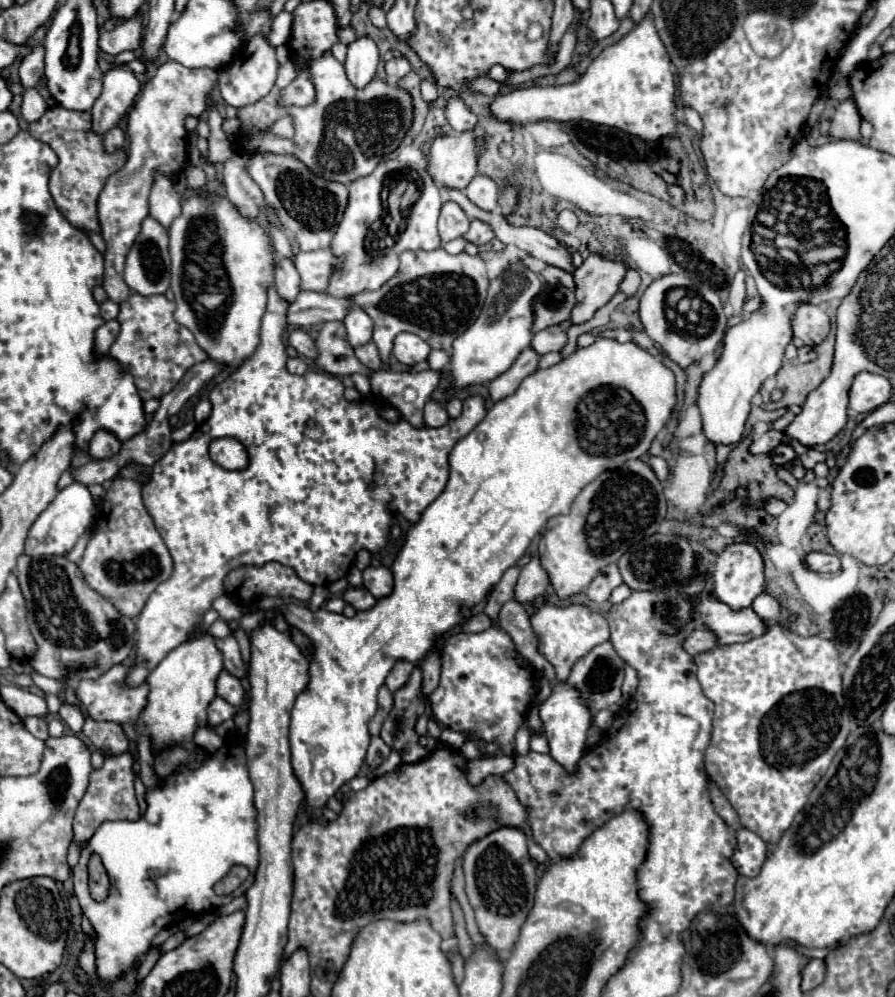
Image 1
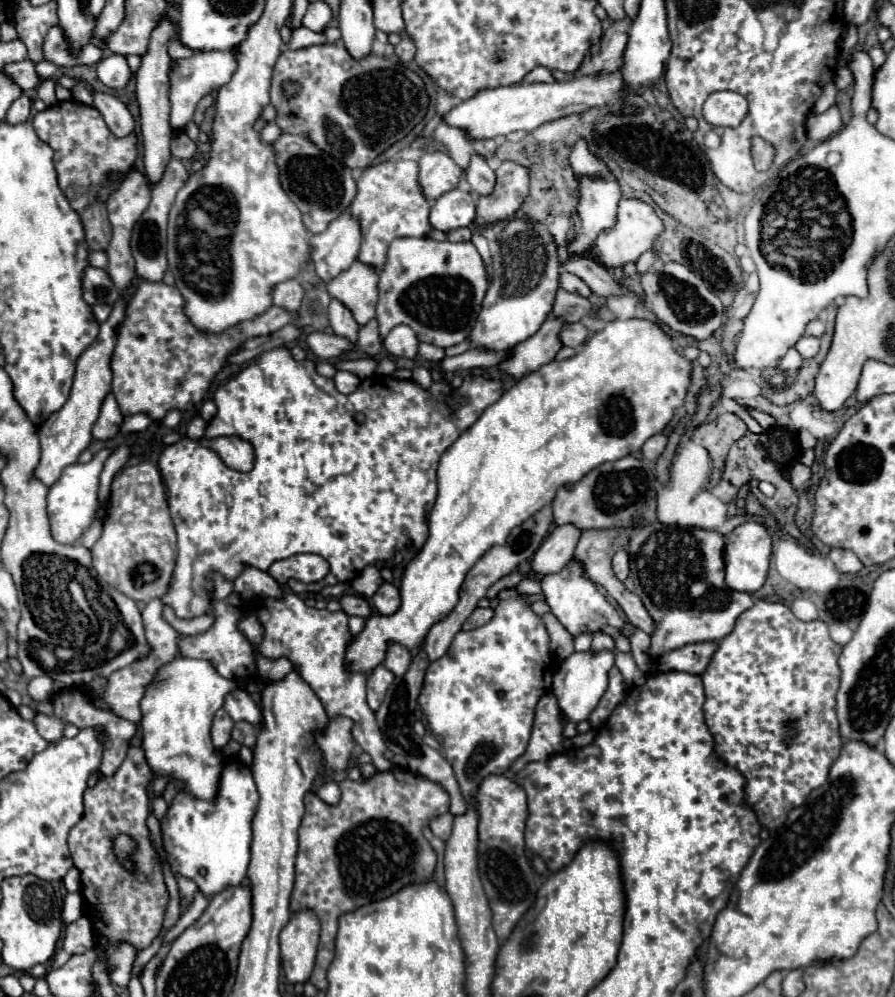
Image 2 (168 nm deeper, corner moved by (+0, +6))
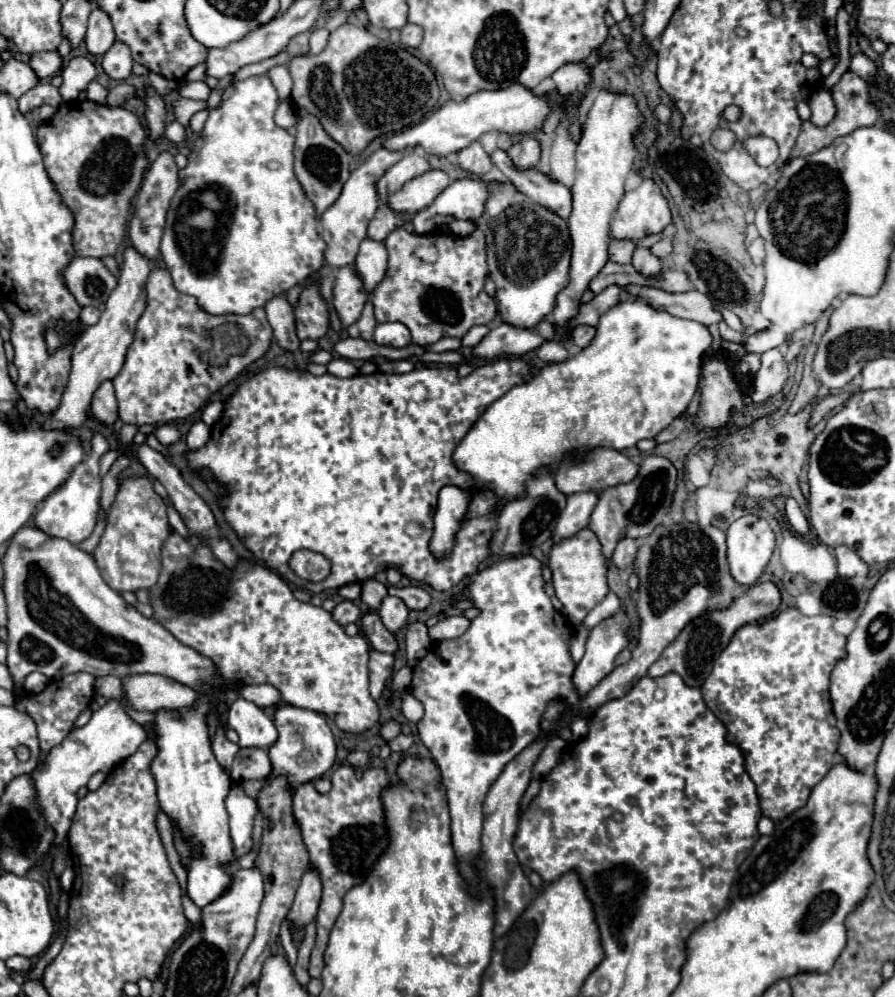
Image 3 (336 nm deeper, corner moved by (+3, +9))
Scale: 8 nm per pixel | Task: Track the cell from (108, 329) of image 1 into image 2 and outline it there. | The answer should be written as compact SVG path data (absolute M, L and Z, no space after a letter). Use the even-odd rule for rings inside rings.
M117 300L111 310L111 316L107 318L107 322L101 324L99 336L77 360L77 372L75 372L69 400L65 402L65 406L61 410L51 414L49 420L39 428L39 440L43 442L43 452L41 452L39 466L35 468L35 478L39 478L39 482L43 482L47 488L51 488L61 478L63 468L77 462L79 454L91 442L91 428L99 416L101 402L109 394L109 388L111 388L113 376L111 376L109 360L111 360L111 352L117 342L117 328L123 320L125 320L125 302Z

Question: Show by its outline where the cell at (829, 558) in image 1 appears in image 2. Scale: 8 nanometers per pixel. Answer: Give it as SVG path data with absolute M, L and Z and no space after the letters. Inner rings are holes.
M833 548L829 552L831 562L837 566L839 572L859 572L863 568L861 560L851 552L851 550L843 550L843 548Z

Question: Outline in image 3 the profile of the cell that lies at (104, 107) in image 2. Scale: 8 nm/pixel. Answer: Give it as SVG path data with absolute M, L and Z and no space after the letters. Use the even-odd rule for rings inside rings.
M126 83L116 85L114 89L108 91L108 105L110 105L110 107L118 107L118 105L122 105L126 99L130 99L132 95L134 95L134 85L126 85Z

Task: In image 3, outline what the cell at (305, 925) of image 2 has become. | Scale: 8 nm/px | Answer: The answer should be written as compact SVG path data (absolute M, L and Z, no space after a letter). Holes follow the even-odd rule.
M308 869L302 875L300 887L296 891L296 899L294 905L288 913L288 921L292 925L308 925L316 913L318 913L318 905L320 905L320 897L322 897L322 881L316 869Z

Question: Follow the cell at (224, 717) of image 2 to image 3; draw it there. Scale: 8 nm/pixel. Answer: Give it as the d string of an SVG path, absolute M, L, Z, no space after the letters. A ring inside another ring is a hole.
M220 727L218 733L216 733L216 737L214 737L214 741L212 741L212 751L214 751L214 755L216 755L216 761L224 767L224 771L230 773L230 767L232 767L232 761L234 761L238 749L240 749L240 747L238 747L236 743L230 743L230 741L226 739L224 729Z

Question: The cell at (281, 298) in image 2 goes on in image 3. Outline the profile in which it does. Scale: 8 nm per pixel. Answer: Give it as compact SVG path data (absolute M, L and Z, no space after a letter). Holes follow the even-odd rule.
M284 295L274 297L266 307L268 323L274 331L276 343L286 349L286 351L298 351L300 349L300 339L296 335L296 325L294 325L294 309L286 301Z

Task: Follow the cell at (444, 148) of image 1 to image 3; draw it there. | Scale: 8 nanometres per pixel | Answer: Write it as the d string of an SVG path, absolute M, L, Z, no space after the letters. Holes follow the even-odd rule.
M432 169L408 181L400 191L388 195L388 207L392 207L396 213L418 213L428 207L448 185L450 177L440 169Z

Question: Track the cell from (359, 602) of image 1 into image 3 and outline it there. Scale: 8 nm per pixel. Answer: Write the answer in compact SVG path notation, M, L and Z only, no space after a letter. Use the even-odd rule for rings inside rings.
M342 601L336 605L336 609L332 611L332 617L338 625L348 625L348 623L356 623L360 619L360 609L352 603L352 601Z

